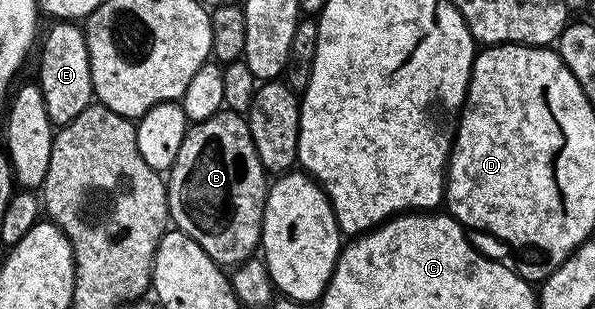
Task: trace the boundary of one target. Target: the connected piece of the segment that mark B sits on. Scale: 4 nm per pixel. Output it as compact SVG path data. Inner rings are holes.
M224 109L205 121L191 123L165 182L170 222L193 237L193 241L197 241L197 245L201 245L201 249L205 249L205 253L209 253L220 267L234 269L260 250L269 175L263 170L261 157L257 157L251 130L242 114Z

